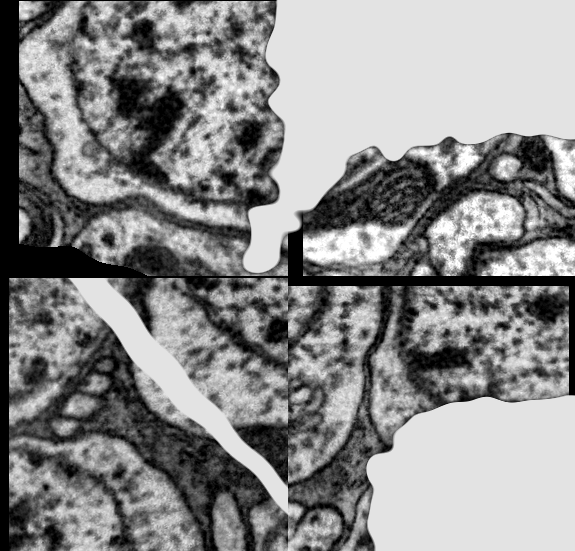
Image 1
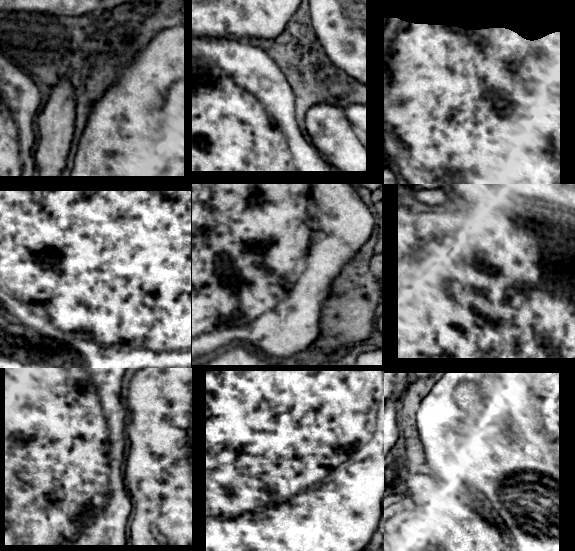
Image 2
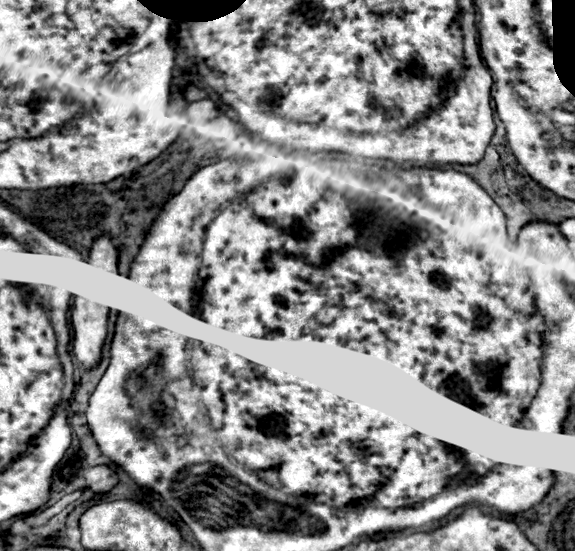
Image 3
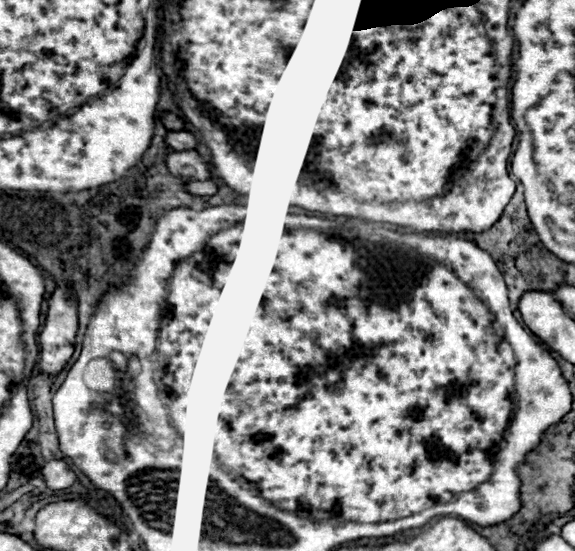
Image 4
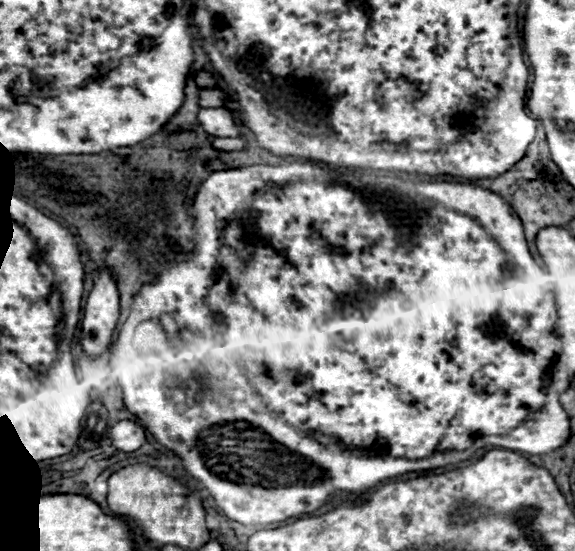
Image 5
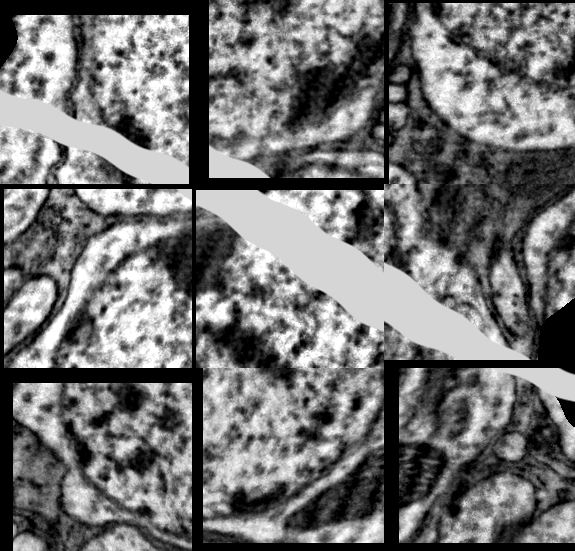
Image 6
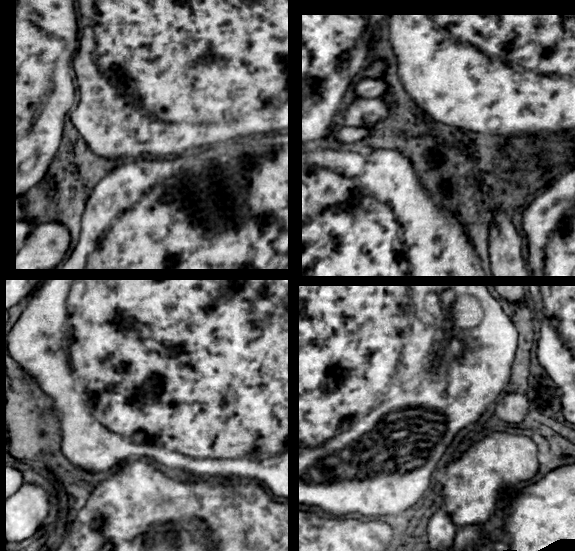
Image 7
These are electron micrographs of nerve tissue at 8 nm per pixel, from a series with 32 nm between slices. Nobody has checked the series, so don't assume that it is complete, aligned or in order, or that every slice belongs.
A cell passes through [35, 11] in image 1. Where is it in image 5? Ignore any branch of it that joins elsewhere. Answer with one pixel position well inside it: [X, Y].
[565, 256]

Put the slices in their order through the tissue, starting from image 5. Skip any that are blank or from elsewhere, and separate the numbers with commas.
5, 6, 4, 7, 2, 3, 1

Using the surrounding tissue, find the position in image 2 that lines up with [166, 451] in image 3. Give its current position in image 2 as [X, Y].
[496, 451]

